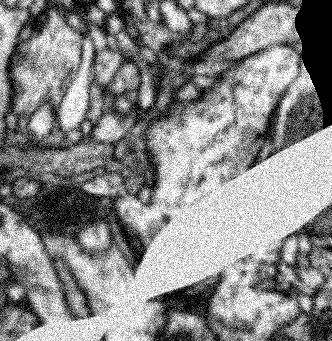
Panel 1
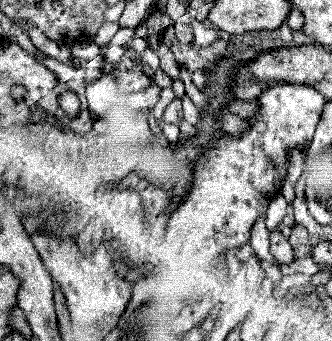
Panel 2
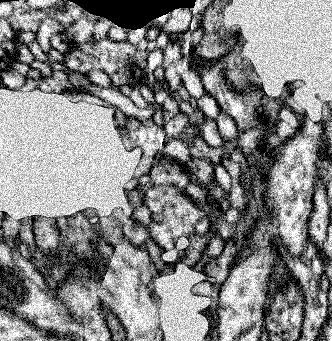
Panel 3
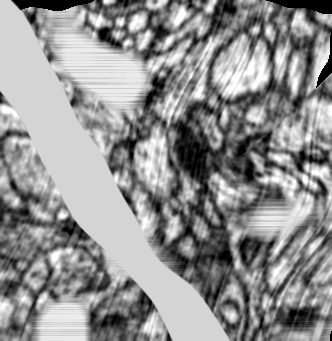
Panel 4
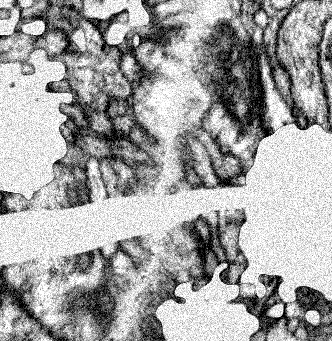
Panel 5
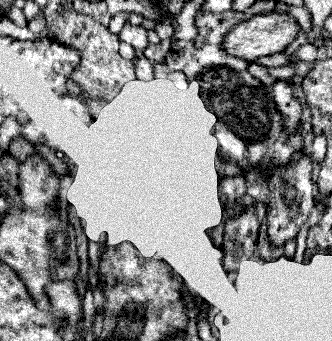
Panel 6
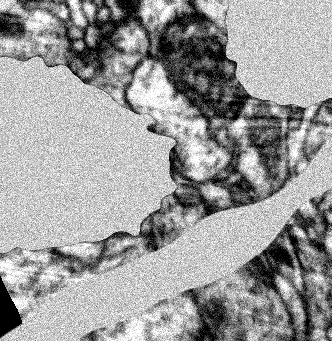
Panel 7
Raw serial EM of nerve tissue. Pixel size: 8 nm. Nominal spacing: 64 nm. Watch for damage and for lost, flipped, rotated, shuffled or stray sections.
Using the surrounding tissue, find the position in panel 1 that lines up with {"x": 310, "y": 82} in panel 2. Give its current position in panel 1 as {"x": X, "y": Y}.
{"x": 277, "y": 40}

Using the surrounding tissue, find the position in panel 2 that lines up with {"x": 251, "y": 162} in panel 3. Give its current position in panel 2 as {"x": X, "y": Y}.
{"x": 207, "y": 153}

